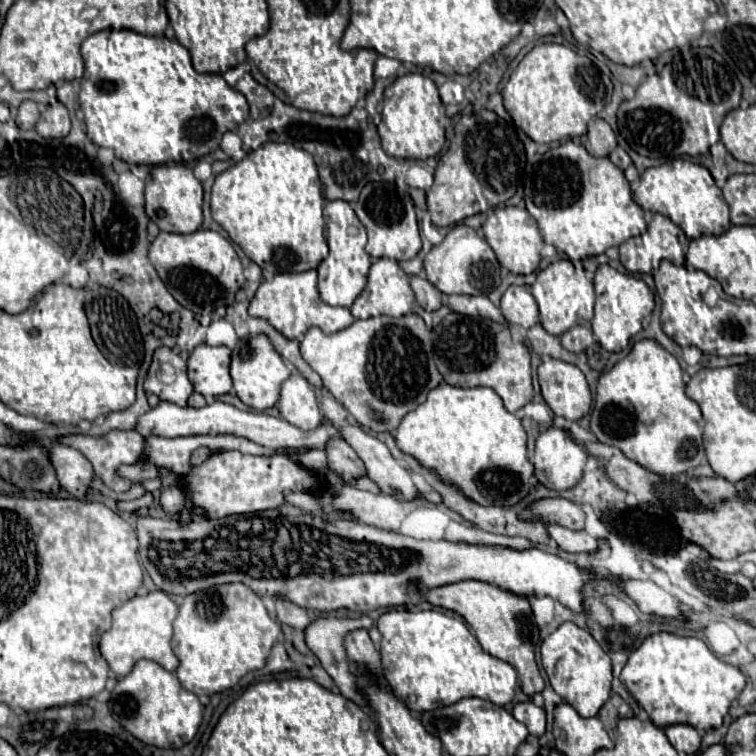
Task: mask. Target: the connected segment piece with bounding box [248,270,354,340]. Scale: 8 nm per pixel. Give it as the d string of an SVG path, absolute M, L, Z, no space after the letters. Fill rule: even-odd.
M316 270L300 274L276 274L272 280L262 282L250 302L248 314L252 314L254 318L264 318L270 326L280 330L280 334L284 334L284 338L288 340L302 340L304 332L310 326L318 326L320 330L324 330L324 334L332 334L348 328L354 322L350 308L328 306L320 300L316 288Z

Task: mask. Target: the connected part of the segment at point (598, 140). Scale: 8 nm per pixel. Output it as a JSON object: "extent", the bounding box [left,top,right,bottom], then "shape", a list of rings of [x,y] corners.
{"extent":[584,118,616,158],"shape":[[[592,118],[588,122],[588,134],[584,140],[584,148],[594,156],[594,158],[604,158],[616,148],[616,136],[608,122],[602,118]]]}

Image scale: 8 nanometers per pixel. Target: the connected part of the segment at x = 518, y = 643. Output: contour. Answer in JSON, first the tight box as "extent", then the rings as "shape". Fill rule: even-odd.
{"extent":[416,580,544,696],"shape":[[[462,580],[462,582],[454,582],[454,584],[430,588],[430,590],[416,590],[416,592],[422,600],[430,602],[432,606],[440,606],[444,610],[452,610],[460,614],[472,626],[478,642],[484,646],[488,654],[508,662],[518,670],[524,694],[532,696],[536,692],[542,692],[544,680],[534,662],[534,648],[540,638],[538,638],[538,626],[534,624],[534,614],[526,596],[518,596],[510,590],[504,590],[500,586],[494,586],[490,582],[480,582],[480,580]]]}

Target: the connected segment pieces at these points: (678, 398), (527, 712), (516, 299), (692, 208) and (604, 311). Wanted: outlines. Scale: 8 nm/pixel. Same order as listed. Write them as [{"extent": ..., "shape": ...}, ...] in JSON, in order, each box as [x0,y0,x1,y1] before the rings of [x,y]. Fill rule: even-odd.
[{"extent":[590,340,702,476],"shape":[[[656,340],[636,342],[624,360],[598,378],[590,430],[602,444],[620,448],[626,458],[654,474],[676,476],[702,464],[702,428],[700,406],[684,394],[678,360]]]},{"extent":[512,700,546,736],"shape":[[[532,700],[516,704],[512,714],[518,722],[528,726],[532,736],[542,736],[544,734],[544,730],[546,730],[546,712],[544,712],[544,708],[536,706]]]},{"extent":[500,286,538,328],"shape":[[[510,286],[502,296],[500,310],[508,324],[518,324],[522,328],[532,328],[538,324],[536,300],[524,286]]]},{"extent":[634,160,732,240],"shape":[[[672,160],[656,168],[648,168],[640,176],[640,186],[634,192],[634,200],[650,212],[658,212],[668,216],[676,226],[684,230],[684,234],[694,240],[700,236],[720,236],[732,224],[728,220],[728,204],[722,198],[722,190],[714,184],[710,172],[688,160]]]},{"extent":[592,264,654,352],"shape":[[[608,264],[598,266],[594,276],[594,288],[596,288],[596,304],[594,304],[594,318],[592,318],[592,330],[600,346],[608,352],[622,352],[630,340],[642,330],[642,322],[646,316],[654,310],[654,292],[646,286],[644,280],[622,274]]]}]

